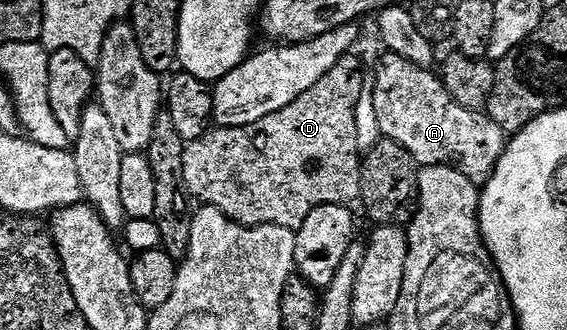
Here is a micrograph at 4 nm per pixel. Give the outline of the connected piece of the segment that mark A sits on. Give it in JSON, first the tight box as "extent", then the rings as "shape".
{"extent":[370,54,509,186],"shape":[[[395,54],[385,57],[376,72],[376,81],[373,84],[371,81],[370,84],[370,90],[374,94],[374,114],[378,114],[381,137],[401,144],[415,158],[417,165],[447,164],[448,167],[466,174],[466,178],[470,178],[470,182],[477,186],[487,184],[502,158],[504,149],[508,147],[509,137],[502,130],[502,126],[498,126],[498,122],[491,120],[483,111],[454,102],[443,79],[437,73],[435,76],[434,73],[428,72],[432,70],[427,67]]]}

